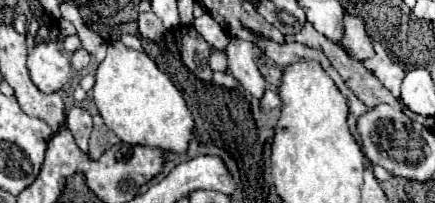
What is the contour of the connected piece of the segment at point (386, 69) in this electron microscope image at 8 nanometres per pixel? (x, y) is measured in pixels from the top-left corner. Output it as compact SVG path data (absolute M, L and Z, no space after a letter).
M372 40L372 46L374 46L374 56L372 56L372 58L366 58L366 60L362 62L364 68L370 70L370 72L396 96L396 100L400 102L400 106L402 106L404 112L410 112L410 110L402 104L402 100L400 100L400 84L402 84L402 78L404 78L404 70L388 58L388 54L382 50L382 46L380 46L378 42Z

